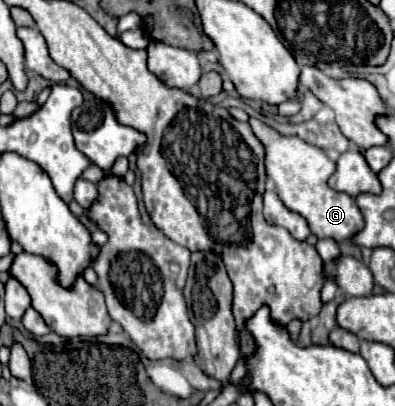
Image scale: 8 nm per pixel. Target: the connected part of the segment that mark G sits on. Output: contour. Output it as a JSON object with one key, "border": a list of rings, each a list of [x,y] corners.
{"border":[[[251,119],[249,125],[265,147],[267,177],[275,183],[279,199],[285,203],[285,207],[297,211],[307,221],[311,233],[315,233],[319,239],[331,237],[335,241],[343,241],[353,237],[363,227],[363,217],[355,201],[327,185],[331,173],[335,173],[335,163],[319,147],[305,143],[299,137],[285,137],[259,119]]]}

